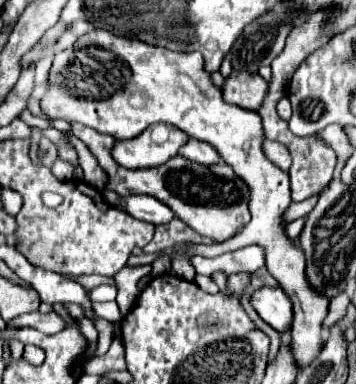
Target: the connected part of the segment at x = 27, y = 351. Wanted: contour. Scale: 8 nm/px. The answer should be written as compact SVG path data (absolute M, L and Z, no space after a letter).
M26 345L24 347L24 359L32 365L40 365L42 363L42 349L34 347L34 345Z

